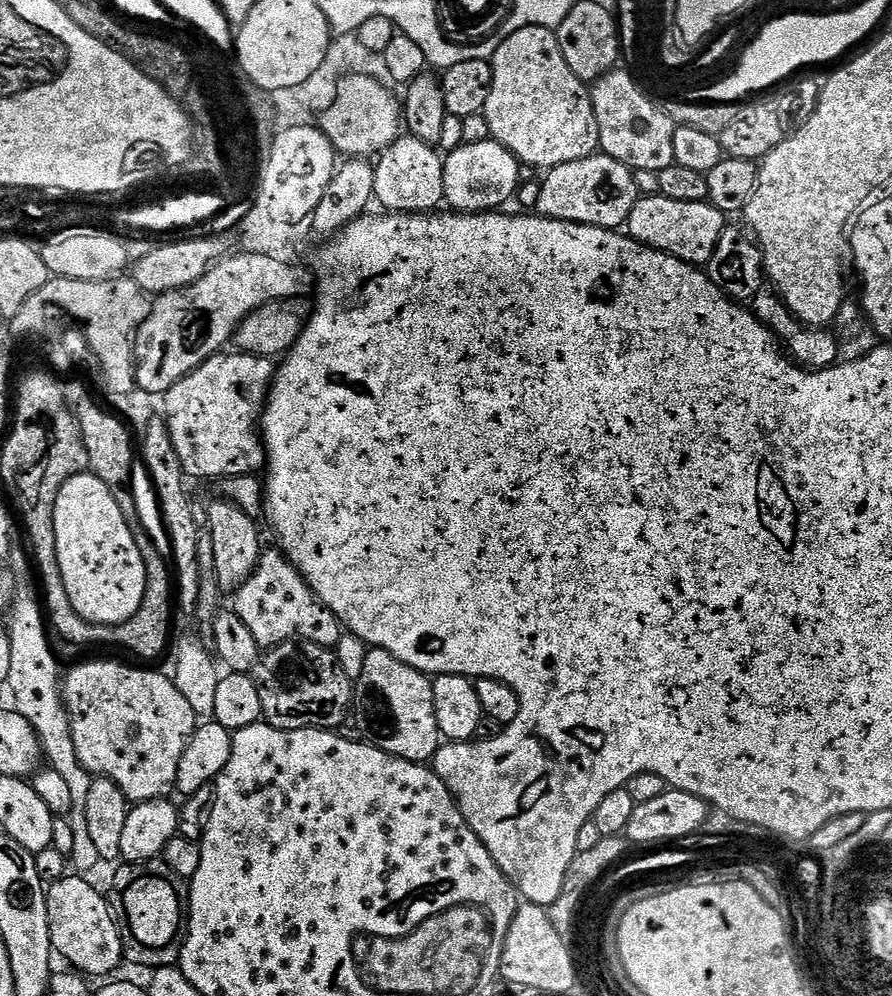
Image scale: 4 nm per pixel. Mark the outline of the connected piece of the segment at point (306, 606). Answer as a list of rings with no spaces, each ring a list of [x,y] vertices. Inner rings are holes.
[[[261,551],[252,576],[234,593],[234,610],[262,650],[277,648],[287,640],[309,640],[323,648],[335,649],[342,635],[340,619],[308,589],[300,573],[279,551]]]

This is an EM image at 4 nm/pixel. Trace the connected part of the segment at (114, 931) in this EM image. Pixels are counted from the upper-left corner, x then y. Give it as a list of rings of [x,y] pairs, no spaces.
[[[65,874],[63,877],[61,877],[60,880],[53,880],[51,883],[47,885],[46,888],[46,895],[48,897],[48,917],[50,918],[50,938],[52,939],[52,946],[55,952],[55,955],[57,957],[60,956],[64,960],[69,960],[71,967],[75,969],[77,973],[83,974],[85,977],[93,978],[92,976],[104,976],[100,978],[108,978],[113,975],[111,974],[112,971],[115,970],[116,967],[119,966],[119,964],[122,964],[122,961],[124,960],[124,943],[122,942],[122,938],[120,937],[122,928],[121,925],[116,925],[116,920],[114,917],[112,917],[112,912],[110,909],[108,909],[108,904],[106,901],[104,901],[104,896],[102,893],[99,892],[98,889],[95,888],[94,885],[91,884],[88,880],[83,880],[83,875],[80,874]]]

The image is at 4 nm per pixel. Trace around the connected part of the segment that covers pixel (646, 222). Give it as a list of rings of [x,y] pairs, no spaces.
[[[659,194],[641,196],[634,210],[630,210],[630,218],[626,225],[627,235],[640,244],[650,246],[659,252],[670,254],[687,264],[707,265],[718,246],[718,238],[722,238],[726,227],[725,213],[707,202],[674,202],[674,198],[666,198]]]

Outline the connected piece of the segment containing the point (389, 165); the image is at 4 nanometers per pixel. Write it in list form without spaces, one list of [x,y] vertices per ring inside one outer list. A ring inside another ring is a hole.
[[[407,134],[397,136],[375,161],[374,200],[388,214],[437,211],[444,204],[444,156],[418,138]]]

